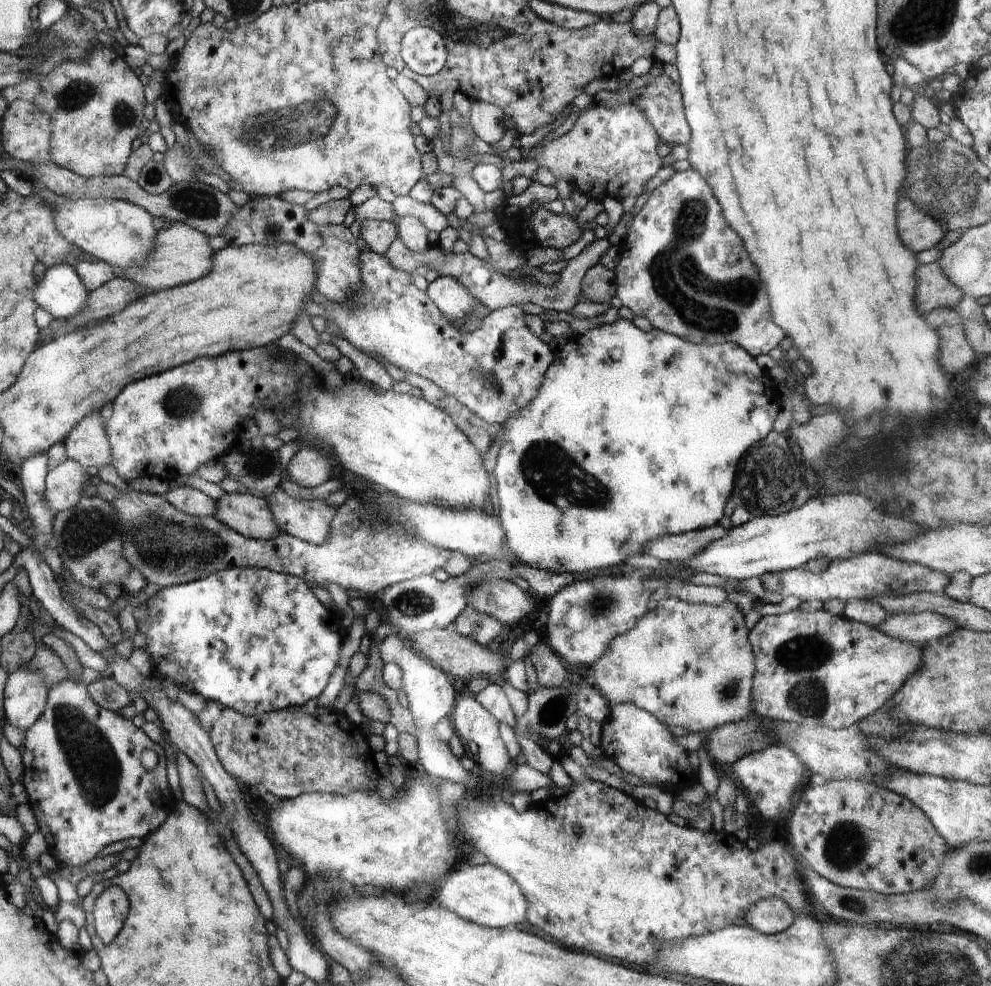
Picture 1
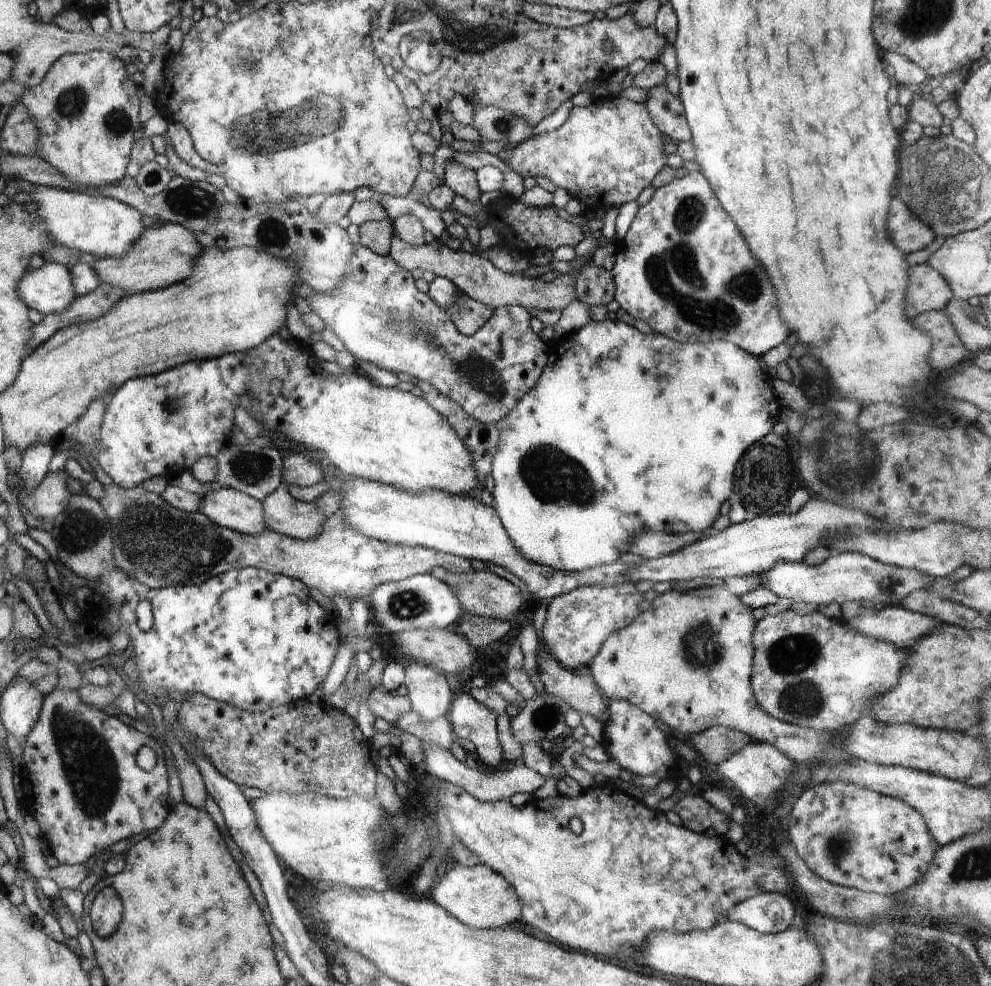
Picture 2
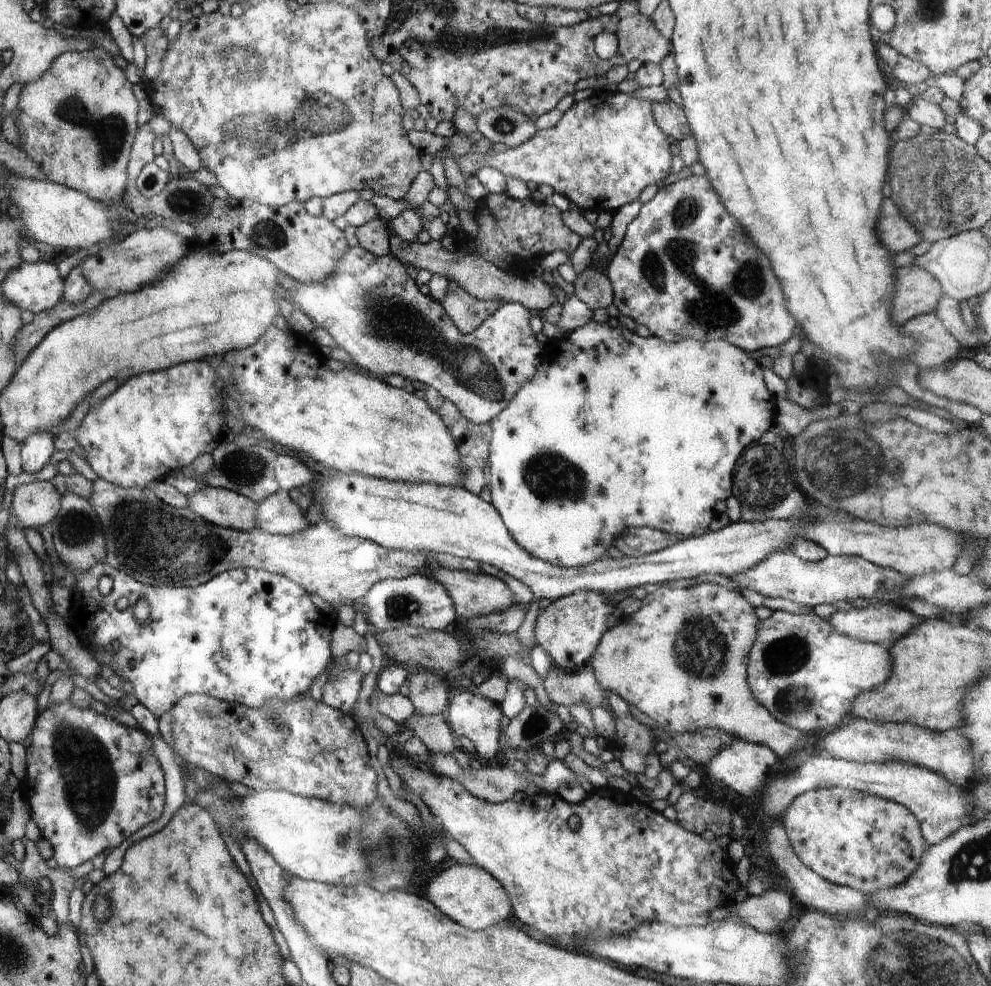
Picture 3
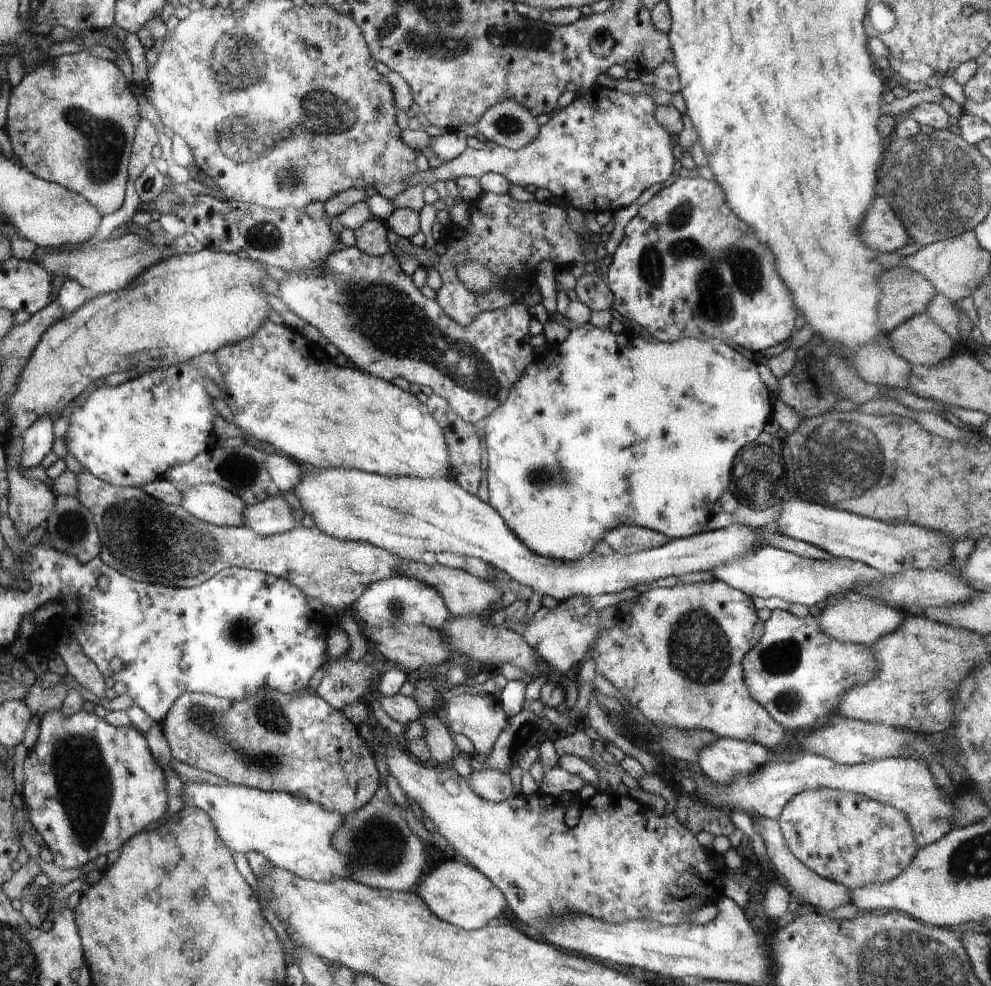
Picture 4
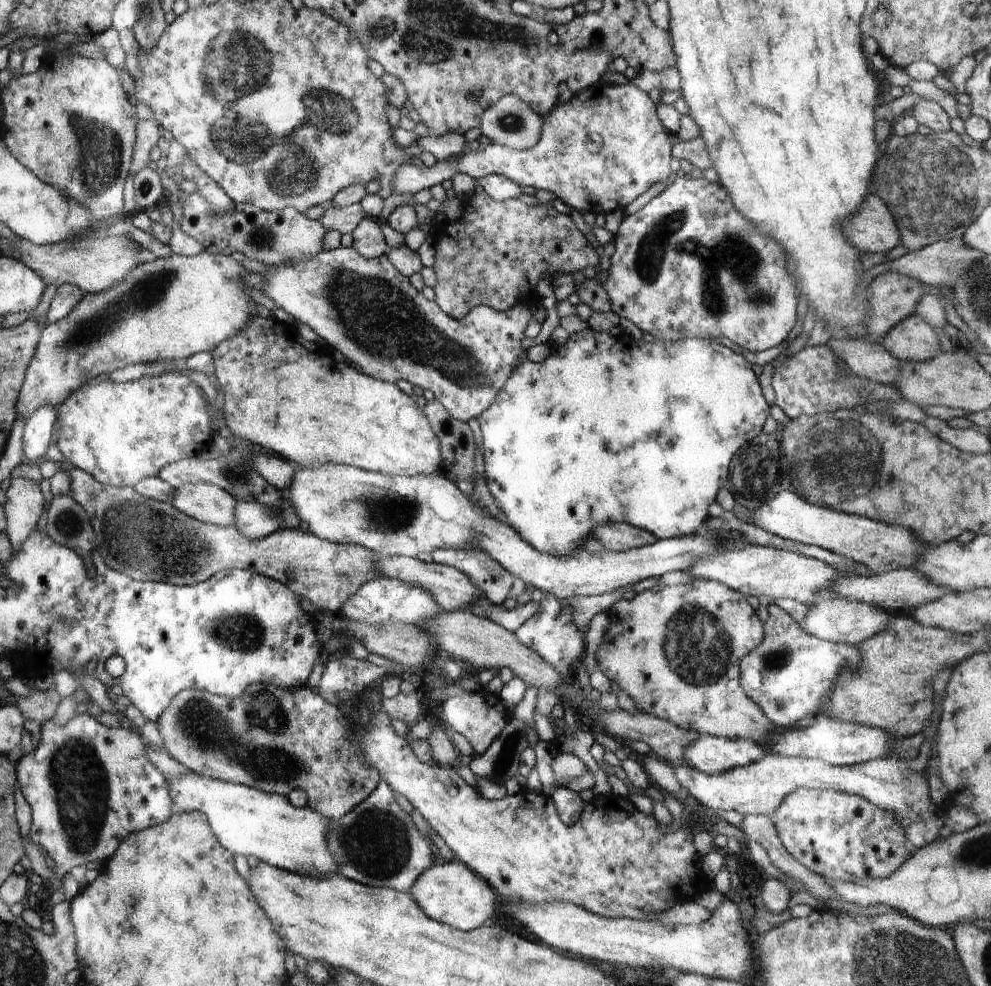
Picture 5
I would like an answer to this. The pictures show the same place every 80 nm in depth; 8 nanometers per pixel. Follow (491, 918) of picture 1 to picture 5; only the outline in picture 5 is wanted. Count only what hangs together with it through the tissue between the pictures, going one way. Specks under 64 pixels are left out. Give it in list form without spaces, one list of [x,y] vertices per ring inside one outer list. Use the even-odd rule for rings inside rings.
[[[460,860],[435,863],[425,873],[422,873],[410,890],[418,906],[429,915],[431,919],[446,923],[463,931],[478,929],[486,920],[491,920],[492,914],[501,902],[496,890],[479,877],[469,866]]]

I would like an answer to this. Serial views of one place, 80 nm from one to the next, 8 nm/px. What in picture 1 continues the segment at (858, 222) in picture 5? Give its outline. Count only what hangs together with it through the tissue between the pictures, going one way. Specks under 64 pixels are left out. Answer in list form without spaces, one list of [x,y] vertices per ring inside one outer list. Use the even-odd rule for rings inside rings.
[[[908,198],[898,202],[898,234],[902,242],[914,250],[928,250],[936,247],[946,236],[947,228],[930,215],[923,213]]]

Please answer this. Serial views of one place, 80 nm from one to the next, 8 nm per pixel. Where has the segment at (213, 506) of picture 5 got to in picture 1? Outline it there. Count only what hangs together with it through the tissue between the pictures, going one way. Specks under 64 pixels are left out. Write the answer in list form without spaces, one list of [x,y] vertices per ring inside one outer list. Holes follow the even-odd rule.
[[[226,493],[217,501],[215,516],[246,538],[273,539],[282,532],[273,517],[268,498],[248,493]]]

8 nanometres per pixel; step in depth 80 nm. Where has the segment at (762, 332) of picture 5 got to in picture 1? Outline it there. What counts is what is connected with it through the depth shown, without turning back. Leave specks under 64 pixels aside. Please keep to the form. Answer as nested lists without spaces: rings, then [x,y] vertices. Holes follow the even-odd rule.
[[[692,167],[676,171],[670,180],[657,186],[646,204],[629,224],[619,265],[616,267],[615,296],[634,315],[647,318],[653,328],[690,340],[694,344],[734,342],[748,354],[768,354],[780,344],[784,332],[774,324],[766,288],[754,270],[740,236],[722,218],[722,208],[712,189]]]

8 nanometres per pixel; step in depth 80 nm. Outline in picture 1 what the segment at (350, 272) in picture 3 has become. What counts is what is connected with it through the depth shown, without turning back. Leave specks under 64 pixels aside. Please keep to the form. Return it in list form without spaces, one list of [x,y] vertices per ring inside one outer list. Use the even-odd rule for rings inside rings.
[[[362,250],[360,260],[363,287],[353,295],[348,305],[342,306],[318,298],[328,317],[338,325],[349,343],[368,356],[378,360],[386,358],[388,363],[410,376],[416,373],[430,379],[487,423],[502,425],[508,419],[516,419],[521,410],[536,398],[544,373],[553,363],[553,351],[550,345],[532,334],[519,305],[494,309],[481,320],[481,325],[476,330],[460,332],[447,321],[427,292],[418,290],[412,284],[410,273],[396,268],[388,257]]]

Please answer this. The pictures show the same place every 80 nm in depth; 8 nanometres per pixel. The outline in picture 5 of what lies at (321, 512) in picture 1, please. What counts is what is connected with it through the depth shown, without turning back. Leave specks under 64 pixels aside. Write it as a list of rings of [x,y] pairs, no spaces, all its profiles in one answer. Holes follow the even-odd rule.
[[[239,502],[237,504],[237,524],[251,539],[261,539],[278,529],[285,528],[282,515],[262,503]]]

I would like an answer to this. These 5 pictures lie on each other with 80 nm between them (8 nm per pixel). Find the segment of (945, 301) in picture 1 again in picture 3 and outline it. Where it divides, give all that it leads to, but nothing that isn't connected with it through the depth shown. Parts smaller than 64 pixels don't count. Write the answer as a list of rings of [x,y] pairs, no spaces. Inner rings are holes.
[[[898,267],[895,277],[892,318],[898,327],[915,316],[934,313],[939,300],[946,295],[940,282],[922,267]]]

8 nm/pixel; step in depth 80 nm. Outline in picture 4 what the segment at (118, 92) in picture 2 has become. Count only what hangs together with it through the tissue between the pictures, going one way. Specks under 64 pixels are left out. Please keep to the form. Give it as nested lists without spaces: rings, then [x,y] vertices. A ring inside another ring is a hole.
[[[90,51],[46,58],[38,69],[26,73],[18,86],[7,88],[9,103],[3,130],[11,140],[14,154],[27,171],[82,195],[104,216],[122,206],[124,188],[129,182],[126,164],[131,158],[130,146],[140,120],[138,102],[130,89],[128,81],[112,61],[102,60]]]

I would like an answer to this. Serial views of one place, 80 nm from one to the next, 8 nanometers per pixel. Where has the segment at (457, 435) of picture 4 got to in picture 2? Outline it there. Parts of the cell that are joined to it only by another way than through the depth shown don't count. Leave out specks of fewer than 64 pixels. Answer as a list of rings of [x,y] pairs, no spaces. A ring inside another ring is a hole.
[[[420,381],[418,384],[423,398],[432,404],[434,410],[449,420],[450,426],[453,426],[453,430],[457,432],[462,442],[465,442],[466,448],[470,451],[470,458],[473,458],[474,470],[480,484],[475,494],[480,495],[485,478],[491,474],[494,448],[498,442],[495,424],[482,424],[474,420],[462,410],[460,404],[444,397],[430,382]]]

